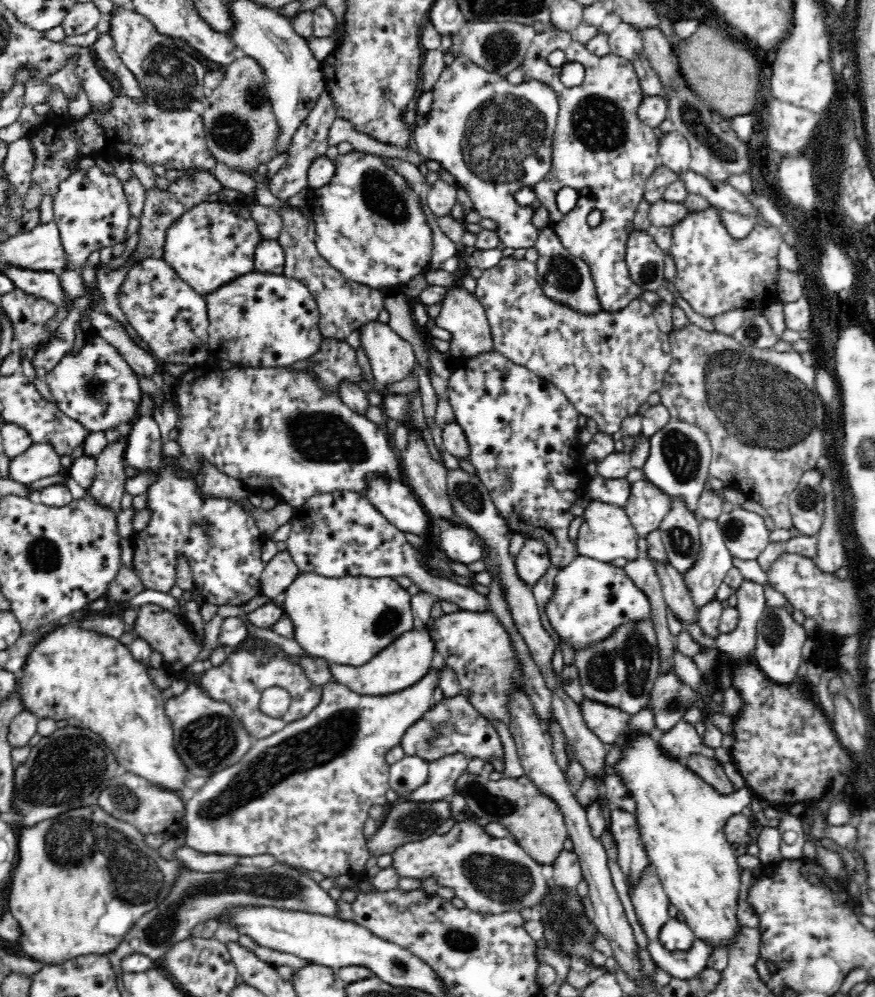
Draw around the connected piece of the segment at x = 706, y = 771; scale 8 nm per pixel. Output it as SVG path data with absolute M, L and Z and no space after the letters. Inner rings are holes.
M691 755L684 761L688 769L694 771L702 780L717 789L722 794L732 794L734 784L724 773L723 766L713 758L702 755Z

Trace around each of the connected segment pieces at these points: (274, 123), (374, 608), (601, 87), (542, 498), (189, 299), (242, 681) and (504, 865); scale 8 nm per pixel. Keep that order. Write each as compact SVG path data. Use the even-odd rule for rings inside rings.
M244 55L227 66L224 80L201 100L204 112L204 137L208 150L231 169L239 168L252 174L260 164L266 164L276 154L278 119L272 114L272 105L266 92L265 73L251 56Z
M300 572L285 590L282 610L291 618L295 631L294 639L312 657L329 663L362 666L374 658L400 635L414 629L411 609L412 589L400 586L394 577L370 578L368 576L342 576L330 578L313 572Z
M548 24L542 33L534 36L525 59L522 60L522 67L526 71L524 81L539 80L552 87L559 102L557 125L551 144L553 161L550 172L532 188L540 204L546 206L546 211L550 214L548 226L556 230L555 234L559 237L564 249L570 255L581 258L588 264L603 310L618 312L626 308L631 300L642 296L642 288L638 287L638 284L635 284L629 276L629 269L625 262L626 248L629 236L634 231L633 220L637 206L644 199L646 182L660 165L657 153L659 139L654 134L653 128L644 124L637 115L637 108L646 94L640 89L636 71L629 60L614 53L596 56L586 49L585 44L572 39L570 32L557 30L552 24ZM554 50L564 52L566 63L578 62L584 66L585 77L580 86L568 88L560 82L560 67L552 67L546 61L548 55ZM564 186L577 191L577 204L568 214L559 212L556 204L556 194ZM594 210L600 211L602 221L592 228L587 220Z
M494 350L478 357L459 359L448 379L447 392L455 422L462 427L470 447L468 459L477 470L477 476L488 490L497 511L506 519L508 528L513 533L543 542L551 566L562 569L578 558L575 540L568 535L568 527L574 520L570 510L572 504L587 493L590 478L584 473L583 446L578 438L580 413L576 407L549 380Z
M148 257L142 259L142 262L133 266L133 268L128 272L125 284L122 284L122 287L118 290L118 305L120 305L120 310L127 316L128 322L137 332L138 336L148 344L150 349L152 349L154 358L158 358L168 364L188 364L192 367L193 372L206 368L206 360L212 355L209 344L209 318L207 315L207 302L205 301L204 295L198 294L198 292L192 289L186 282L184 282L184 280L180 279L179 275L165 262L163 258L159 259L156 257Z
M269 641L263 647L236 647L232 652L227 652L222 664L204 671L201 678L201 688L206 695L212 700L228 703L254 740L274 735L286 724L306 718L322 700L322 687L307 680L304 669L298 663L292 663L282 648ZM271 686L284 688L291 695L289 710L280 718L267 716L259 709L262 692Z
M474 819L456 823L442 836L434 834L426 840L402 844L391 855L391 866L400 878L422 881L434 876L439 886L452 888L468 909L487 915L520 911L526 907L537 908L548 890L540 863L514 839L492 837Z

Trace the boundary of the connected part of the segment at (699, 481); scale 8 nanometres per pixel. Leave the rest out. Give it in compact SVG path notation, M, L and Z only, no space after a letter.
M671 417L666 426L658 429L649 439L649 455L643 466L645 479L658 486L669 496L681 500L695 513L698 498L708 488L712 445L708 435L694 424Z

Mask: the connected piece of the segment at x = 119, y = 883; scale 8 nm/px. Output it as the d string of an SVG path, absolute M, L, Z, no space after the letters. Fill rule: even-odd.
M98 803L63 812L60 816L44 820L34 827L24 827L22 829L18 838L18 858L16 859L16 866L11 874L11 882L9 883L6 896L6 910L10 911L10 914L14 915L14 919L18 920L18 926L20 926L20 931L22 931L22 936L20 936L18 944L20 950L26 954L26 957L38 960L45 964L45 966L58 966L58 964L64 964L66 960L72 960L79 956L89 954L107 955L124 940L126 933L140 920L143 914L154 910L162 900L166 900L166 896L170 894L170 890L174 886L176 876L180 874L182 868L185 868L185 865L175 859L168 860L162 858L160 851L148 846L144 841L144 837L138 831L138 828L122 820L117 820L114 816L102 810L98 806ZM90 832L94 836L92 840L96 840L96 852L90 852Z

